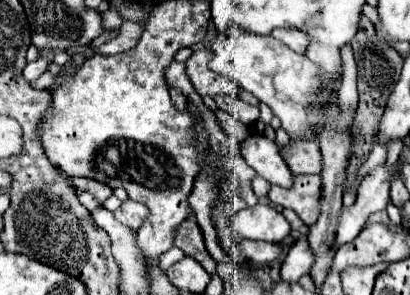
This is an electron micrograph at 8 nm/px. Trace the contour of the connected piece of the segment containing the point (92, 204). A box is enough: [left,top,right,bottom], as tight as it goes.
[75,188,102,211]

